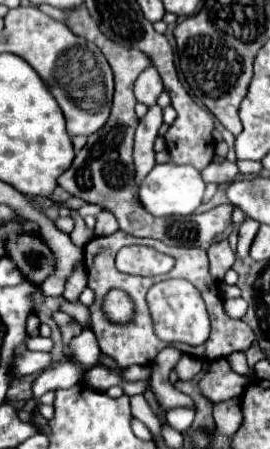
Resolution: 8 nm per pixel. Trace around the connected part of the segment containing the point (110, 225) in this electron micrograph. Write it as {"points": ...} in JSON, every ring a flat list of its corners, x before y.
{"points":[[100,212,96,216,96,228,94,228,94,236,110,236,112,232,118,230,118,222,110,212]]}

